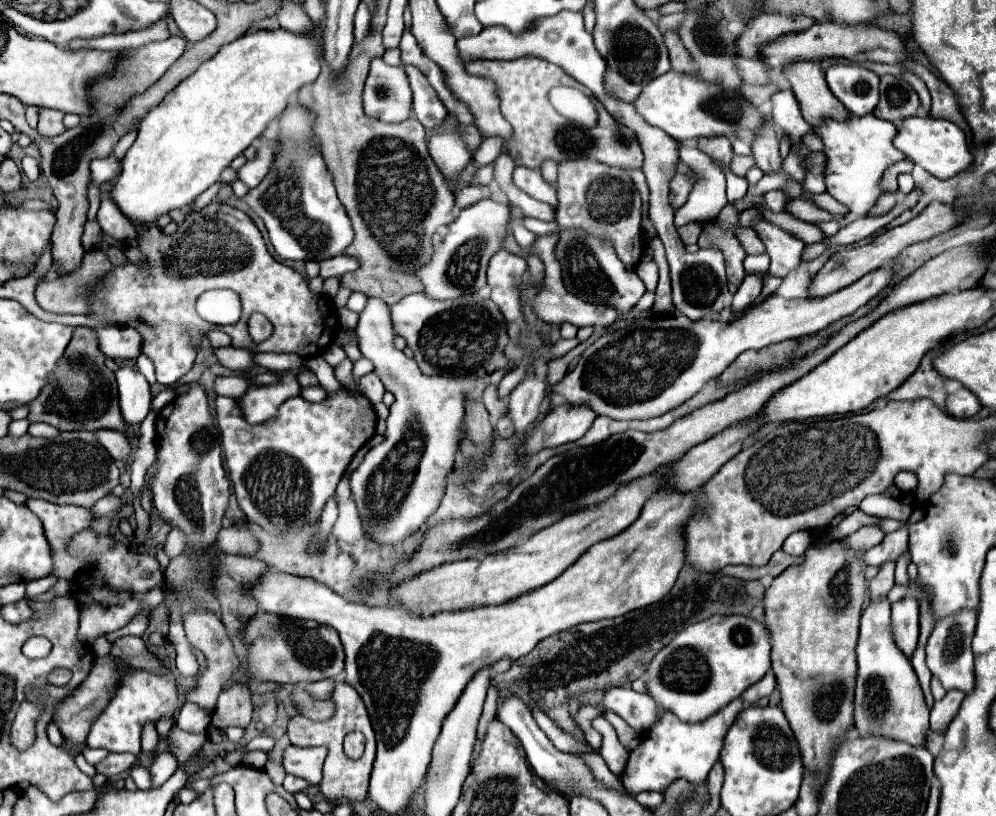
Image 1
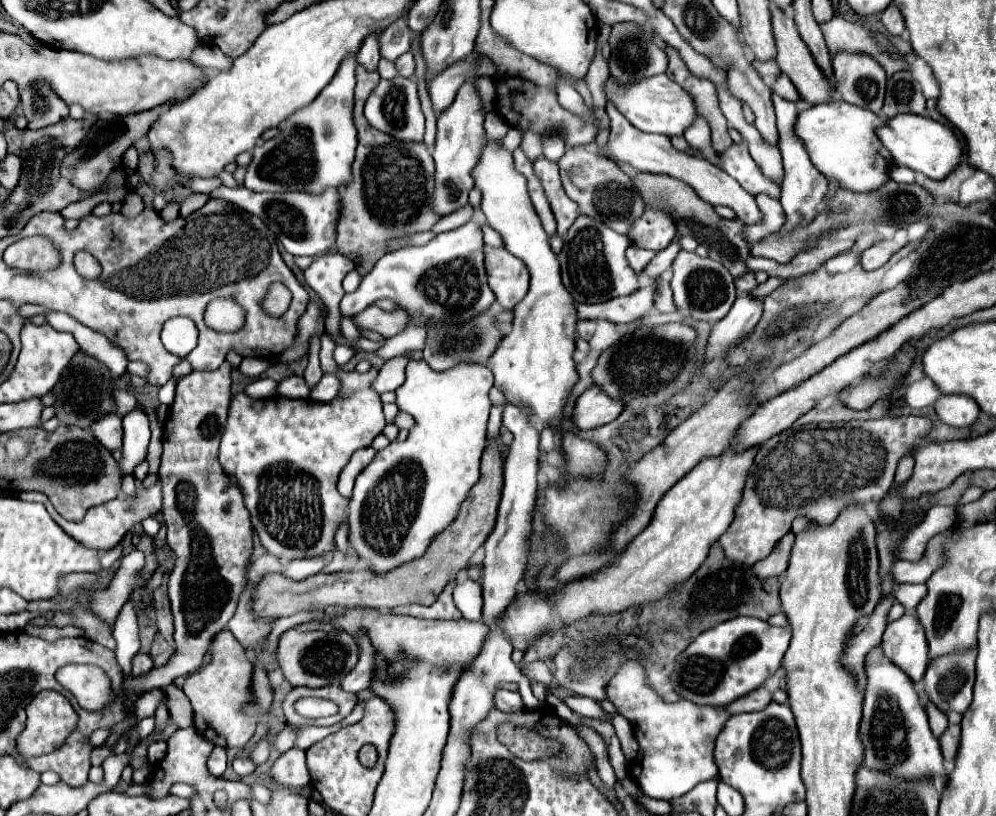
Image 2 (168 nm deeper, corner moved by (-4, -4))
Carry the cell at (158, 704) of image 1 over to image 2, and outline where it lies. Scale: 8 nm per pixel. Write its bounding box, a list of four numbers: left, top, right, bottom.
[133,690,163,720]

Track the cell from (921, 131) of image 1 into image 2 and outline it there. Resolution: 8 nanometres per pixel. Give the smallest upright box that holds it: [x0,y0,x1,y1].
[877,114,961,180]

